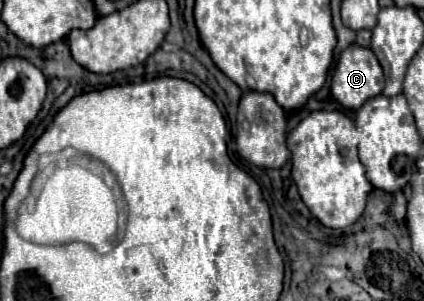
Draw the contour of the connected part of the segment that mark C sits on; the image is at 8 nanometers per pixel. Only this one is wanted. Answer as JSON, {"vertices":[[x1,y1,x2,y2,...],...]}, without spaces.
{"vertices":[[352,43,348,49,344,49,340,53,336,71,332,73,330,93,342,107,358,109,372,95,380,95,382,89,384,89,384,73,382,73,382,67,380,67,376,55,368,47,360,47,356,43]]}

